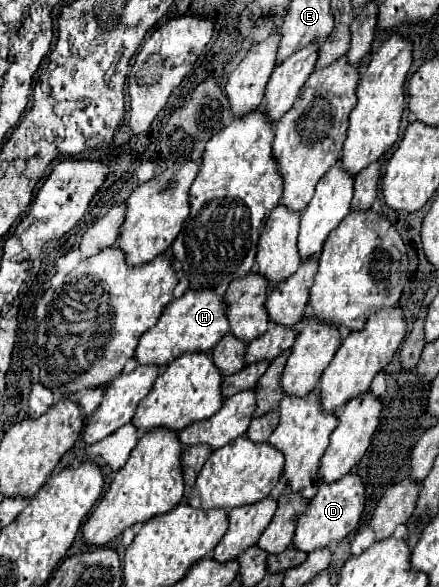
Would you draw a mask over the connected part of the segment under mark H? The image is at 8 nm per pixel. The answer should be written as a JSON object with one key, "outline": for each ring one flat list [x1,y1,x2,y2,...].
{"outline":[[186,290,180,298,172,300,162,316,158,318,158,324,150,330,146,330,140,338,140,344,136,348,138,364,170,364,174,358,178,358,184,352,202,352,212,350,218,340,230,330,230,322,226,318,226,302,222,296,218,296,216,290]]}

